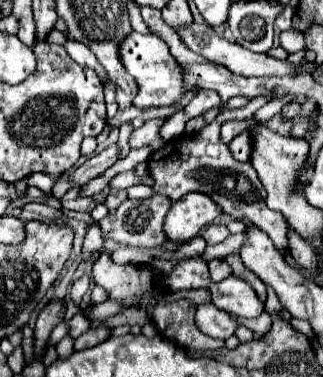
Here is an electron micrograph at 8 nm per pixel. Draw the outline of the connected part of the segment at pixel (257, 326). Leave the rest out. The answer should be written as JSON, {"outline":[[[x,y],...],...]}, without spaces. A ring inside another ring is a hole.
{"outline":[[[265,311],[259,316],[259,318],[256,319],[247,319],[247,318],[236,316],[234,314],[231,315],[233,316],[233,318],[235,318],[235,321],[239,325],[246,326],[254,333],[259,333],[261,335],[266,334],[272,326],[272,319],[270,315],[267,314]]]}

